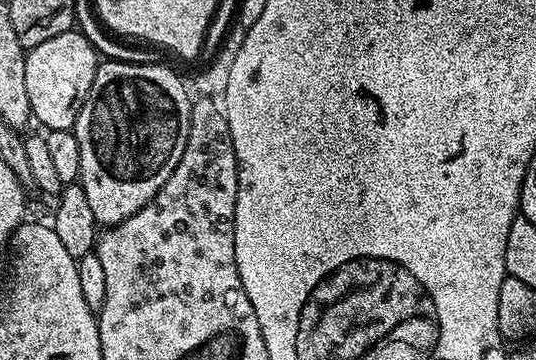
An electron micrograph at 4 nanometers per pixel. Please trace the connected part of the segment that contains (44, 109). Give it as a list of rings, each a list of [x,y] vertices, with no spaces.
[[[80,31],[53,35],[53,39],[27,50],[25,59],[25,88],[29,91],[31,115],[36,122],[43,124],[44,130],[70,129],[74,130],[75,120],[89,95],[89,87],[93,87],[93,75],[101,60],[100,54],[95,54],[91,41]]]

